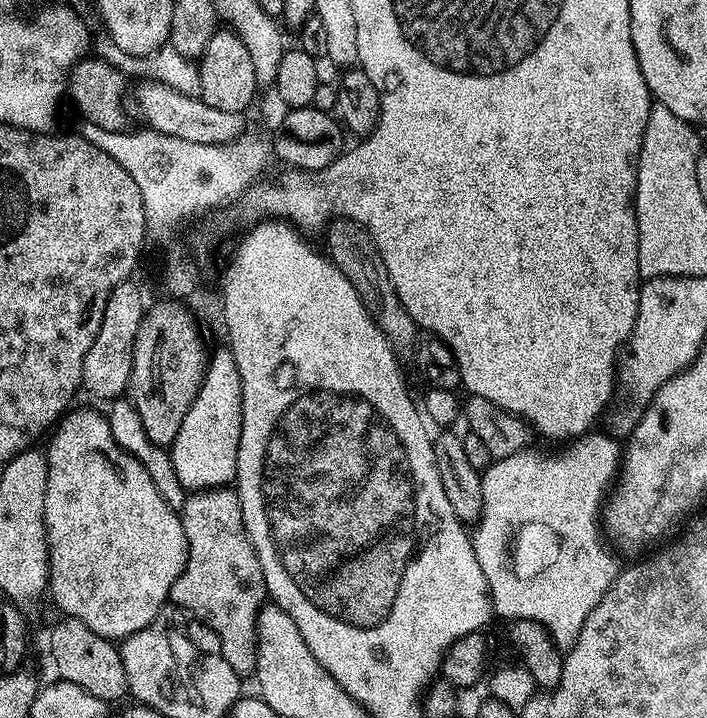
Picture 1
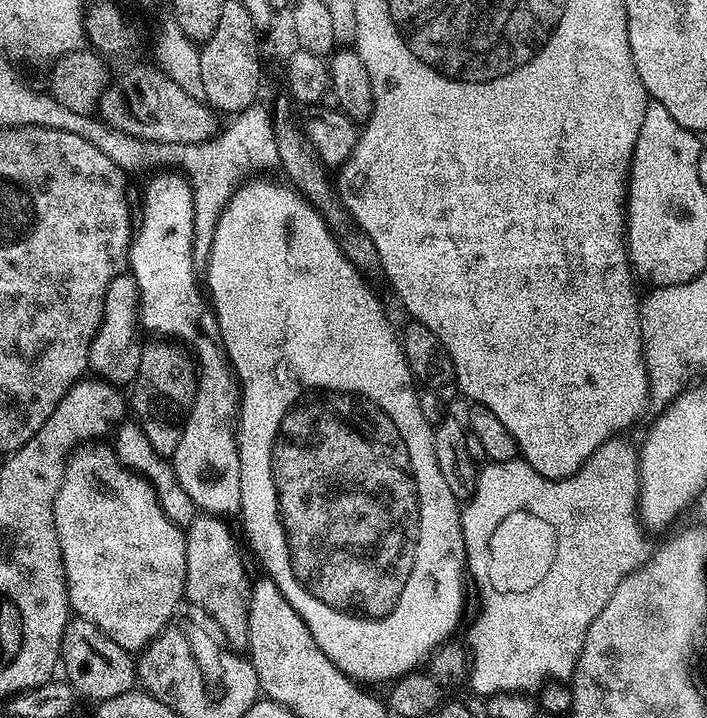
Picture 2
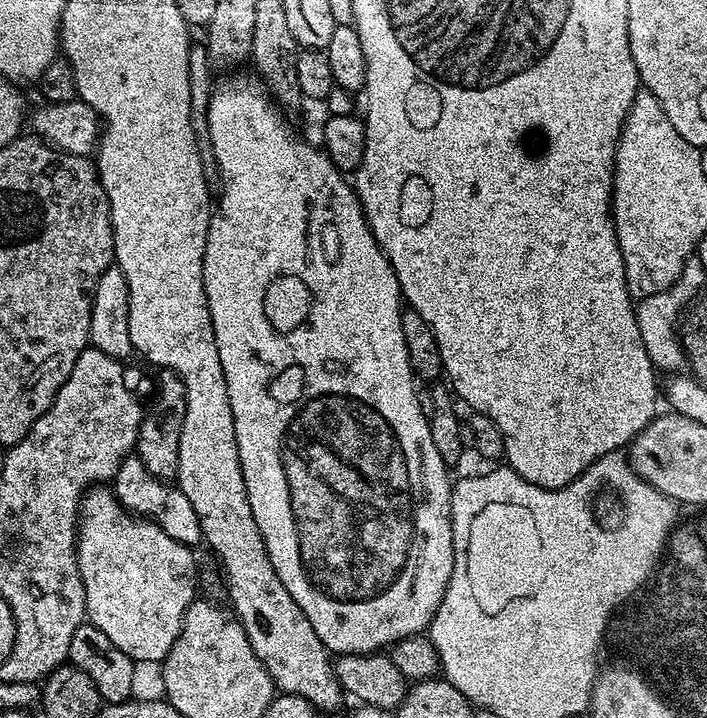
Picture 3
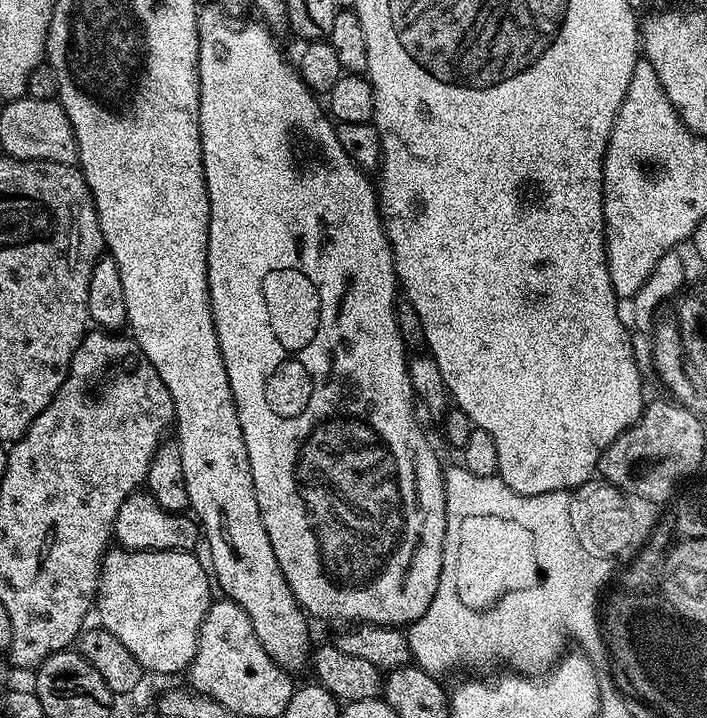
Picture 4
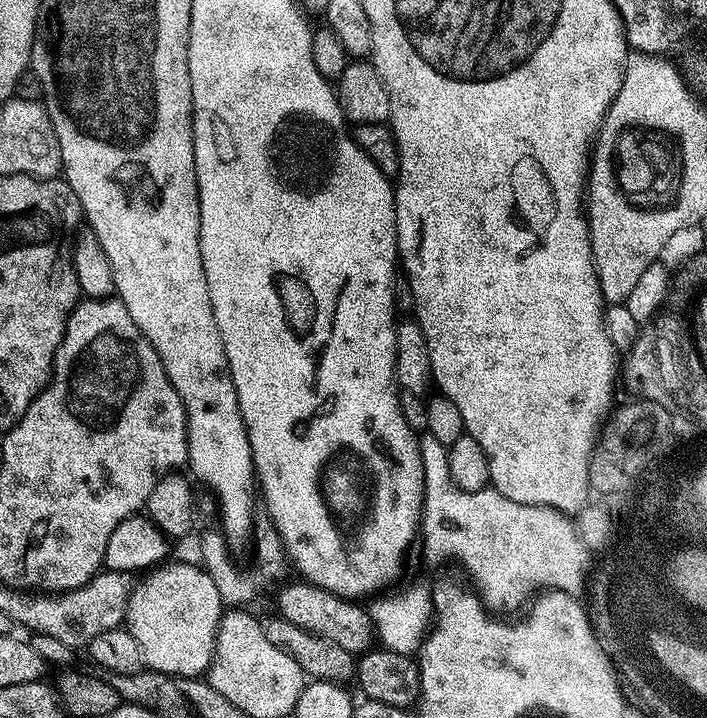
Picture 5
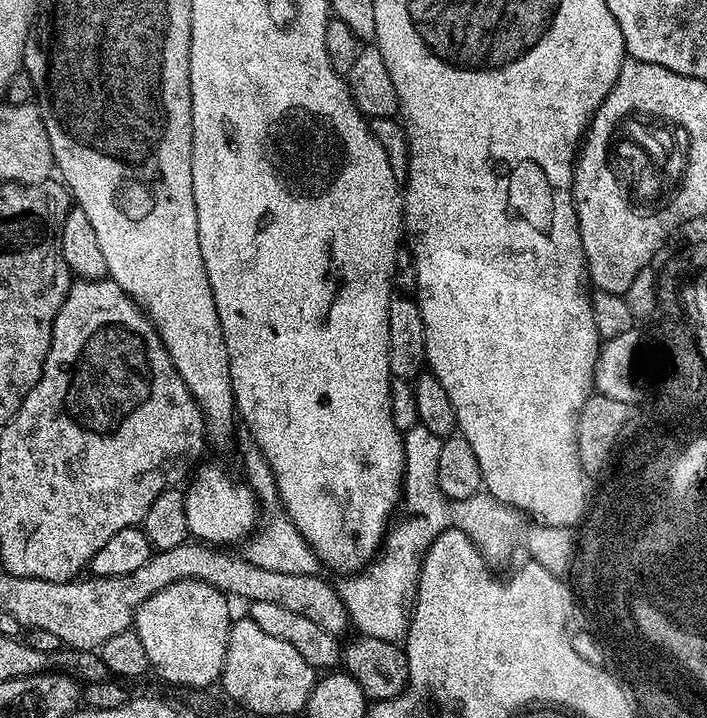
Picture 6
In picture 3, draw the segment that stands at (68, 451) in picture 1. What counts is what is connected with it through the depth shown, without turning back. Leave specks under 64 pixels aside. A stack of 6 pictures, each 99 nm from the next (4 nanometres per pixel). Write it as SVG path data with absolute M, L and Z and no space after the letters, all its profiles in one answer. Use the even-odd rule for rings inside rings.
M111 487L89 488L80 503L76 533L87 623L102 630L134 662L163 662L178 638L186 610L198 596L192 552L189 545L179 544L154 522L125 511Z

